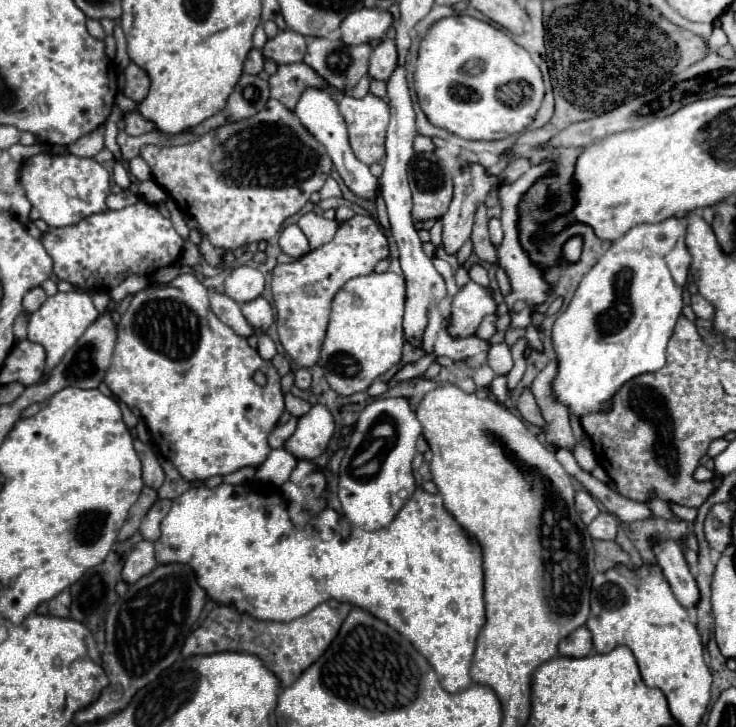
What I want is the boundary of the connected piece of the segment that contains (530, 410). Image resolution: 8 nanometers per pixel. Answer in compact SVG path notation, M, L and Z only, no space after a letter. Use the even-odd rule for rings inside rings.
M523 390L523 394L519 396L519 402L517 402L517 410L521 412L525 422L529 422L533 426L539 426L539 428L545 426L545 420L543 420L543 416L539 412L539 406L537 406L531 390Z

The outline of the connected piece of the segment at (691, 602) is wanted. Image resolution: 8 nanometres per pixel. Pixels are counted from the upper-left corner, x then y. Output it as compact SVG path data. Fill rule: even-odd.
M669 540L665 544L653 544L653 552L657 564L663 568L665 578L669 580L669 586L673 588L675 598L685 608L693 608L699 602L699 588L693 574L689 572L681 546L675 540Z

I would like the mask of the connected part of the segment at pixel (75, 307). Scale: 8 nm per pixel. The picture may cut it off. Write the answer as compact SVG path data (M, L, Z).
M59 292L55 296L49 296L45 300L45 304L31 314L29 320L29 332L27 338L35 344L41 344L45 348L45 366L47 372L53 370L61 358L65 356L65 352L81 338L81 334L99 318L97 308L93 306L91 294L85 292Z

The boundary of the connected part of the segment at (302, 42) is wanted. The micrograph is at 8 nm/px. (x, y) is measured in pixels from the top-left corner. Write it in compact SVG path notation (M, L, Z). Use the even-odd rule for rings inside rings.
M283 30L275 38L271 38L261 50L265 58L271 58L277 64L293 64L301 62L307 50L307 40L303 34L293 30Z

